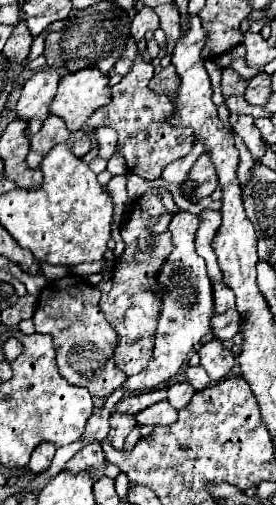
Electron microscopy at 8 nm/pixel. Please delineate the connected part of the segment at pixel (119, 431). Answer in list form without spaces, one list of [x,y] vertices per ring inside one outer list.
[[[113,412],[111,418],[109,418],[109,422],[111,422],[111,430],[107,434],[107,440],[109,440],[109,444],[115,450],[123,450],[125,438],[137,426],[137,420],[135,420],[135,416],[127,416],[127,414],[121,414],[121,412]]]

